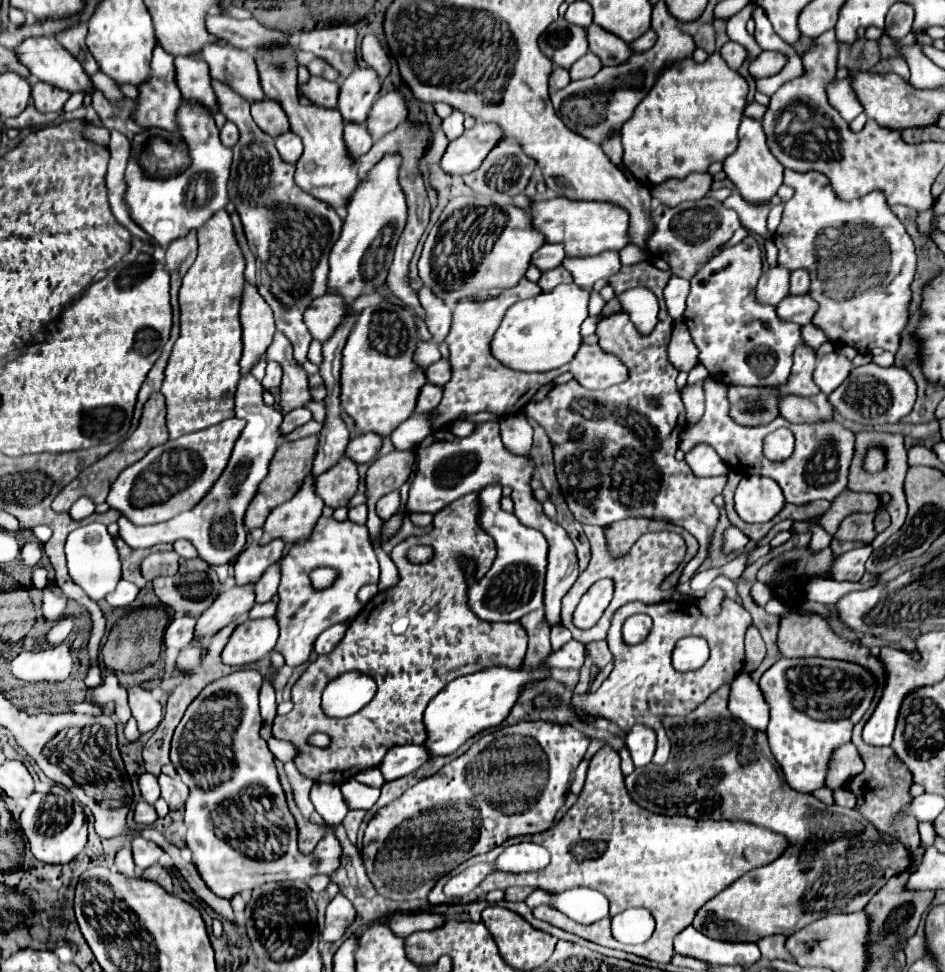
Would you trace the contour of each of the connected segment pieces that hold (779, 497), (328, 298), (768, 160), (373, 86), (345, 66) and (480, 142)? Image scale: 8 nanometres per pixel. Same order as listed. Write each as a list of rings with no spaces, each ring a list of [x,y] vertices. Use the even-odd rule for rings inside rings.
[[[744,476],[734,494],[736,512],[748,523],[770,521],[786,504],[780,486],[762,476]]]
[[[326,292],[324,296],[314,298],[308,310],[304,310],[304,324],[308,326],[310,334],[322,342],[324,338],[328,338],[328,334],[332,334],[332,330],[336,330],[344,314],[346,314],[344,298]]]
[[[744,116],[740,122],[740,128],[738,128],[738,138],[740,138],[740,144],[738,144],[736,152],[724,160],[724,172],[746,202],[750,202],[750,204],[768,202],[782,186],[784,168],[780,166],[780,162],[776,162],[776,158],[768,150],[760,120],[752,120],[752,118]]]
[[[356,68],[346,80],[342,80],[338,94],[338,110],[344,122],[364,122],[378,90],[380,80],[376,72],[368,68]]]
[[[340,24],[332,28],[300,34],[300,50],[312,50],[314,56],[330,62],[342,76],[356,68],[356,30]]]
[[[476,122],[474,128],[464,130],[464,134],[456,140],[452,140],[440,160],[440,168],[454,176],[454,174],[468,174],[480,166],[484,160],[484,154],[496,146],[496,142],[502,138],[502,132],[496,124],[484,124]]]

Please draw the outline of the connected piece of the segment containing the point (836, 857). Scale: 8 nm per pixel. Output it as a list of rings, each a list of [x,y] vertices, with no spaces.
[[[722,686],[720,690],[710,694],[708,700],[686,718],[664,716],[662,724],[664,728],[668,728],[667,734],[672,740],[670,760],[664,766],[654,766],[654,764],[642,766],[640,770],[634,770],[626,778],[626,788],[630,798],[650,812],[660,812],[666,816],[688,814],[698,818],[750,822],[768,828],[772,832],[784,834],[788,840],[788,848],[782,852],[780,858],[740,876],[736,882],[732,882],[712,900],[708,900],[696,912],[692,926],[704,936],[714,940],[758,942],[762,936],[768,934],[790,936],[796,930],[822,918],[822,914],[828,910],[836,910],[840,914],[860,912],[866,906],[866,902],[872,898],[872,894],[876,894],[876,890],[880,890],[880,886],[888,882],[888,878],[908,868],[908,862],[912,860],[908,850],[904,850],[904,846],[900,846],[900,842],[890,834],[880,834],[870,826],[864,826],[860,834],[842,830],[838,836],[834,832],[820,836],[818,818],[836,818],[836,814],[832,816],[822,802],[818,802],[810,794],[800,794],[792,790],[784,782],[784,776],[780,774],[780,766],[776,766],[776,760],[768,750],[766,734],[744,726],[744,722],[736,722],[736,718],[728,714],[726,708],[728,690],[730,686]]]

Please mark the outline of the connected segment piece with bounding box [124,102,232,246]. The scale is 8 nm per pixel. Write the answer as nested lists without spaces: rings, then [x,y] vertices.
[[[184,102],[180,104],[180,136],[184,138],[184,142],[188,144],[188,156],[192,158],[192,166],[188,170],[184,170],[180,176],[174,178],[166,178],[166,180],[152,180],[146,178],[138,158],[130,158],[124,174],[124,182],[126,182],[126,192],[124,192],[124,202],[128,204],[130,210],[130,218],[148,234],[152,236],[160,246],[168,246],[174,238],[184,236],[188,230],[196,230],[200,228],[214,212],[222,210],[228,204],[228,192],[226,192],[226,184],[228,184],[228,176],[230,176],[230,164],[232,164],[232,150],[226,148],[220,138],[218,138],[218,128],[214,124],[212,114],[204,114],[204,110],[196,110],[196,106],[184,106]]]

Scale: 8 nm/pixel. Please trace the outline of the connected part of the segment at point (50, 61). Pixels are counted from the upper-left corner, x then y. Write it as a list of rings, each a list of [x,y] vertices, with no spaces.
[[[30,38],[26,42],[22,42],[16,50],[14,50],[20,58],[20,62],[30,70],[32,74],[32,80],[44,80],[44,82],[50,82],[52,86],[60,88],[60,90],[66,90],[70,94],[76,94],[76,92],[84,92],[88,96],[94,94],[94,84],[90,80],[90,76],[84,72],[82,64],[54,38]]]

